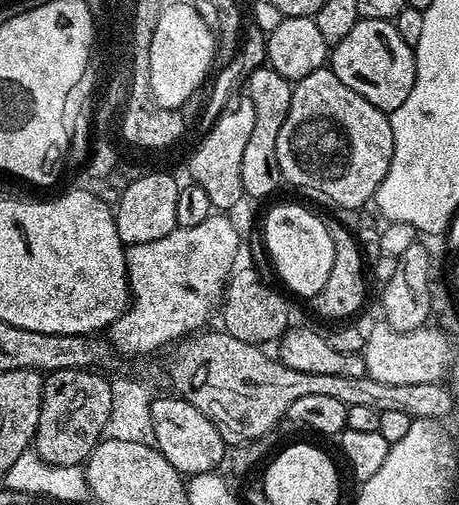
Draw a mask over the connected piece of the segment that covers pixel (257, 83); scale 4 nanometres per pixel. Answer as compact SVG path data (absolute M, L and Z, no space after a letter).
M271 67L255 69L248 76L246 95L250 103L254 103L254 128L242 154L242 187L249 198L268 197L282 185L278 167L278 131L282 131L282 123L286 123L286 111L290 111L292 86L293 82L278 75L278 71Z

